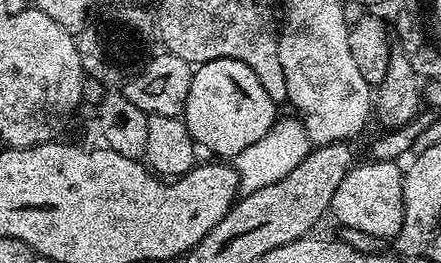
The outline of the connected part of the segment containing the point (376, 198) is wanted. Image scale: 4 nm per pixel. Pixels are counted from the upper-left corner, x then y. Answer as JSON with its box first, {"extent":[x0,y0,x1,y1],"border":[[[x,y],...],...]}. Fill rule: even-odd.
{"extent":[329,159,406,239],"border":[[[370,159],[367,162],[367,165],[358,163],[347,169],[344,179],[340,179],[340,187],[336,187],[336,195],[332,195],[329,216],[345,229],[385,239],[397,238],[398,232],[402,230],[406,210],[403,166],[398,161]]]}

